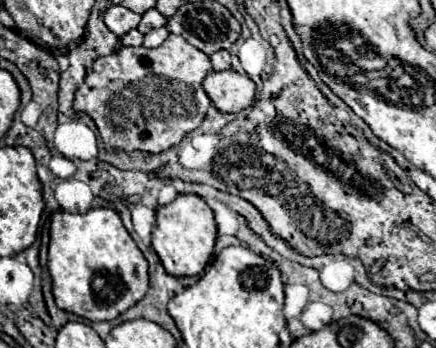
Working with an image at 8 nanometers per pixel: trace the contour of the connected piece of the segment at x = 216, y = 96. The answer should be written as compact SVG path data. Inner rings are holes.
M235 70L209 72L203 88L219 112L241 112L253 104L255 82Z

